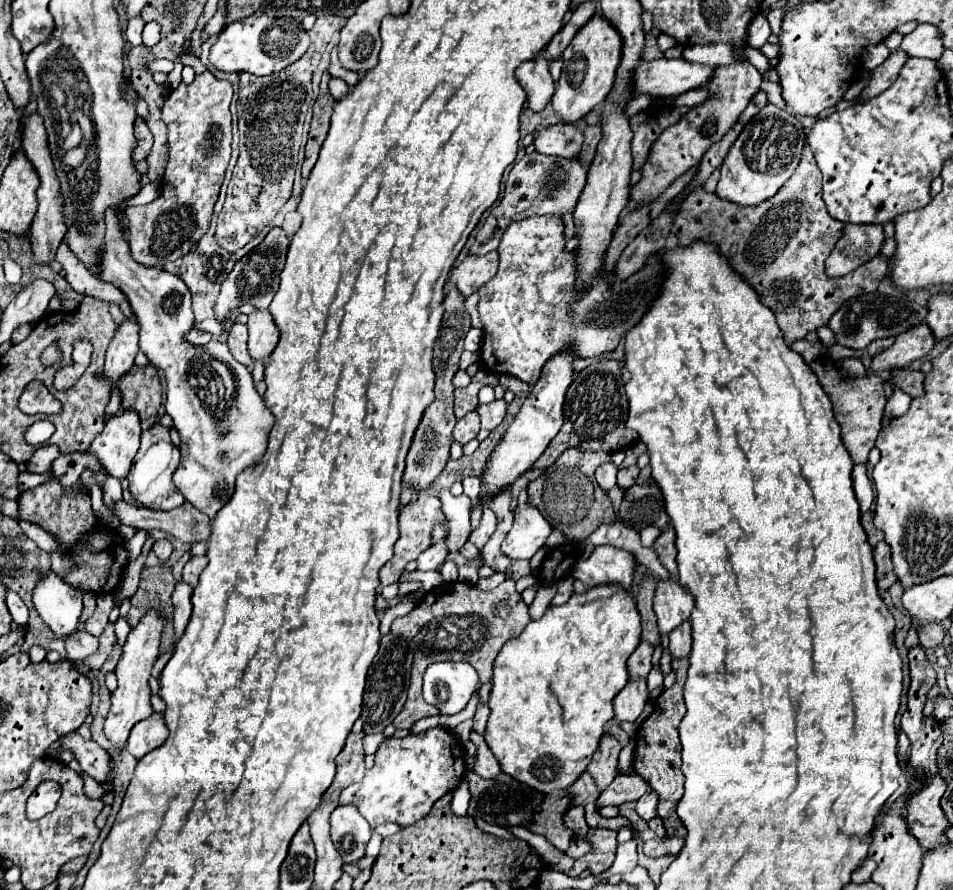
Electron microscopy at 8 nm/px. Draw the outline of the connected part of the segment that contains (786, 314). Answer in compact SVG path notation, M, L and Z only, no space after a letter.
M806 145L802 161L796 167L796 173L780 187L780 193L764 201L764 205L752 205L752 209L732 205L730 201L716 197L716 193L708 193L704 187L698 187L682 201L682 211L678 211L678 215L674 217L672 233L678 235L680 245L690 245L696 239L714 241L720 245L720 253L726 255L730 265L740 275L744 275L744 279L758 291L762 303L774 311L788 345L792 345L798 339L804 339L806 333L826 325L832 313L836 313L836 309L840 309L844 301L858 297L860 293L876 291L878 283L888 273L888 259L884 255L872 257L872 261L866 261L864 265L860 265L860 269L854 269L844 277L828 277L824 273L824 261L828 259L828 253L832 253L836 241L840 239L844 223L836 221L830 213L826 213L828 209L820 197L820 189L822 189L822 175L810 147Z

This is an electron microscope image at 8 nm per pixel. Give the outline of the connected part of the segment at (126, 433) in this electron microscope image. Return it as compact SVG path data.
M122 409L106 419L104 431L94 439L88 451L100 459L112 477L122 479L128 475L138 451L140 431L138 413L134 409Z

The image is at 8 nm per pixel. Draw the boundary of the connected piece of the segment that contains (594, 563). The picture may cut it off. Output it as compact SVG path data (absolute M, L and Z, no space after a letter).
M612 545L594 547L592 555L586 561L576 563L576 567L572 569L572 577L580 579L586 587L602 583L618 583L630 589L632 575L634 575L634 555Z

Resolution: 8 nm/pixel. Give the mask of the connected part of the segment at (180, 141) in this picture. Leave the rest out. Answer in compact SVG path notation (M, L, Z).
M210 71L196 75L196 79L190 85L182 81L166 97L164 107L162 107L162 121L166 123L166 129L168 129L168 165L164 173L162 193L156 201L144 207L124 211L124 217L128 219L130 251L138 263L148 265L148 267L164 267L166 263L172 263L178 257L186 255L192 249L192 245L196 245L198 239L208 231L212 209L218 201L220 185L224 181L224 173L226 173L230 151L232 151L230 149L232 145L230 101L232 101L230 81L216 79Z

